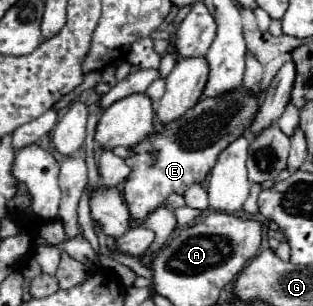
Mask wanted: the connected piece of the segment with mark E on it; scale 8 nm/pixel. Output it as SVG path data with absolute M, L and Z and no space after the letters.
M239 87L219 97L205 97L193 105L183 117L163 125L159 133L151 133L141 143L129 147L133 157L125 157L125 163L131 167L129 177L123 185L123 199L129 207L131 219L141 223L147 215L167 203L171 193L183 195L191 185L203 183L207 173L213 169L219 153L231 145L231 141L243 137L263 101L263 93Z

